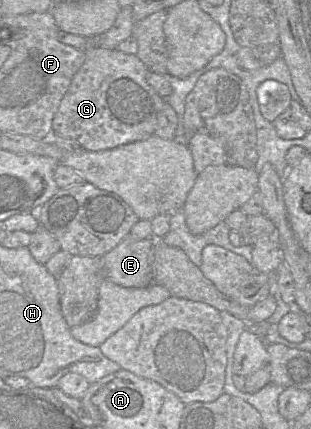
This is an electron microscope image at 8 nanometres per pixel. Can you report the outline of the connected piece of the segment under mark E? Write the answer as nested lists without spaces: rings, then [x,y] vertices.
[[[130,236],[100,257],[72,256],[58,275],[57,286],[62,315],[69,326],[82,325],[92,318],[98,304],[98,289],[103,279],[124,288],[144,288],[153,283],[152,260],[155,239],[137,240]]]

